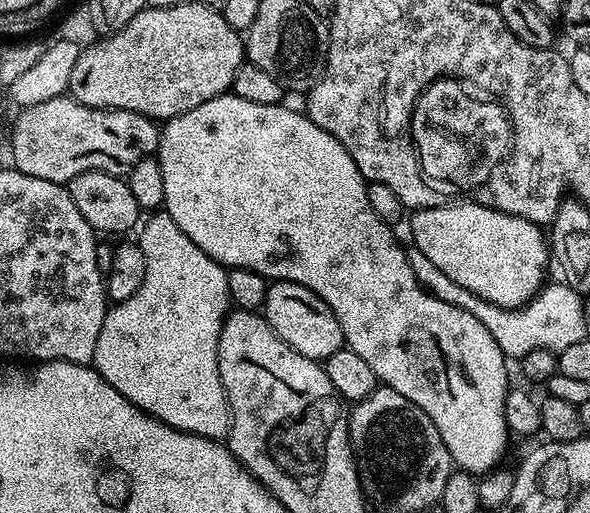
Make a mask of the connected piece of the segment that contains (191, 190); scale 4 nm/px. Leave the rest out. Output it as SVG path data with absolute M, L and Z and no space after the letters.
M228 92L221 97L207 99L207 103L199 103L199 107L164 122L160 126L161 142L157 144L155 154L163 171L164 212L169 213L175 223L179 223L183 235L191 238L208 257L215 259L220 265L234 269L250 269L270 282L290 281L315 291L315 295L319 295L319 299L323 299L323 303L331 307L335 319L339 319L339 327L343 327L348 349L355 351L355 355L360 355L371 366L371 371L375 371L382 386L399 391L399 395L411 399L411 403L419 406L431 419L431 423L435 423L439 439L443 439L458 470L484 475L490 469L498 468L502 464L501 456L504 455L509 441L511 442L511 434L505 422L505 396L511 388L509 369L505 366L505 352L501 350L499 343L495 343L495 339L491 339L487 327L483 327L483 323L479 323L475 315L451 303L443 303L443 299L431 295L417 282L415 271L411 271L409 254L404 248L401 250L401 245L393 234L394 230L381 221L375 211L371 211L371 203L367 199L369 187L359 167L355 167L355 159L347 155L339 139L323 131L323 127L315 124L304 112L296 113L295 110L288 109L287 105L247 103L247 99L239 99L233 96L232 92Z

